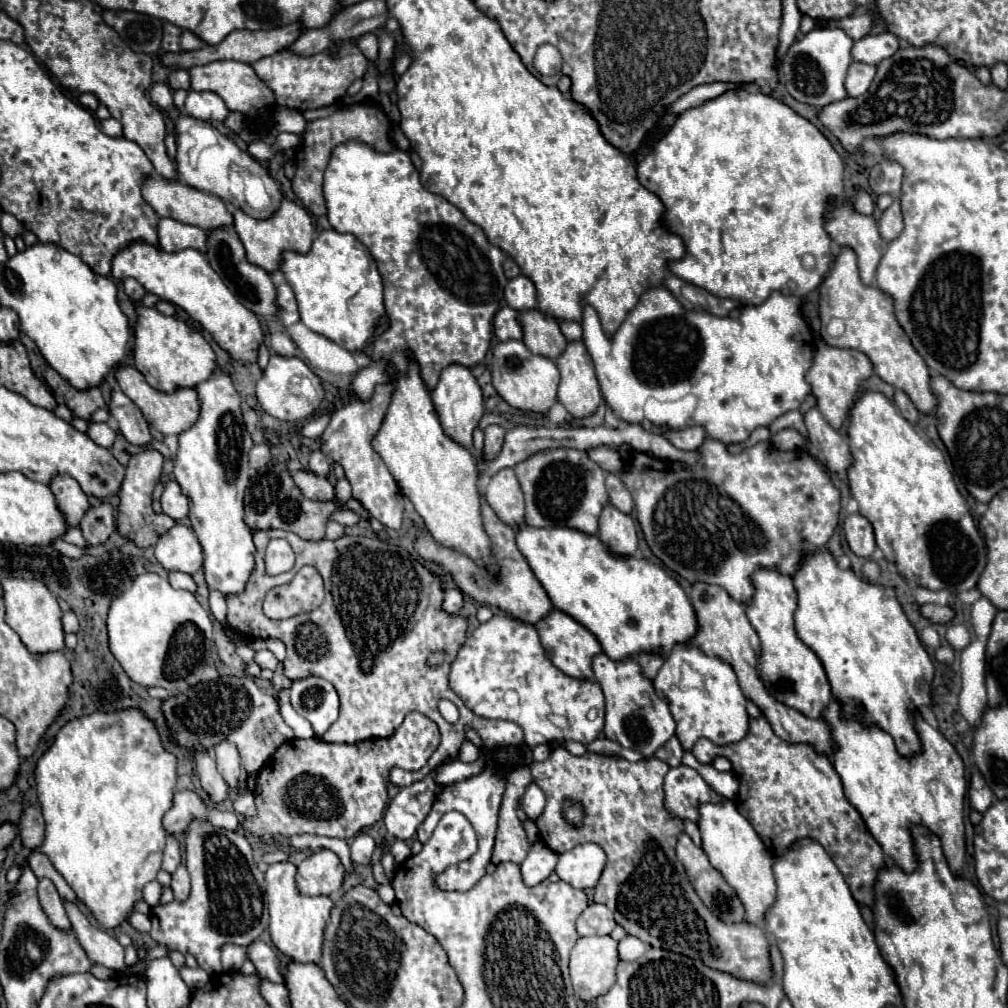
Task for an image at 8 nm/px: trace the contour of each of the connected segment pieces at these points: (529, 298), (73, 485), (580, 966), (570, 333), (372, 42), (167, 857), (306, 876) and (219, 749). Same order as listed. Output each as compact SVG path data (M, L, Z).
M519 275L515 279L511 279L505 287L505 301L511 309L515 311L527 311L527 309L535 309L537 305L537 291L531 279L527 279L525 275Z
M55 475L51 479L49 487L51 487L51 491L57 499L57 505L63 511L67 523L77 527L79 519L83 517L83 511L87 511L87 507L89 507L89 499L81 491L79 483L69 475Z
M611 935L579 937L571 949L571 981L575 995L591 1001L615 983L615 967L619 963L617 941Z
M559 321L559 329L567 341L581 339L581 325L577 321Z
M365 33L357 39L357 45L359 49L363 51L363 55L369 59L369 61L377 61L377 55L379 55L379 43L377 43L377 37L375 33Z
M167 835L167 847L163 851L163 865L161 865L161 869L167 871L167 873L173 873L179 863L181 863L181 845L179 845L177 837Z
M321 849L297 867L297 887L305 895L337 893L345 879L345 867L331 849Z
M221 741L215 745L215 757L217 757L217 767L223 779L231 789L239 785L239 775L241 775L241 759L239 753L235 751L233 743Z

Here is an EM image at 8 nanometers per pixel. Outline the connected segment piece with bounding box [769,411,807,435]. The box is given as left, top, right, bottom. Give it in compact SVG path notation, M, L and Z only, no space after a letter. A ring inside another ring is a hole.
M789 411L789 413L781 415L779 419L775 419L775 421L771 423L771 427L769 427L769 429L771 429L771 433L777 433L777 431L787 429L787 427L797 429L799 433L807 435L807 429L805 429L805 423L803 423L803 415L801 415L799 411Z

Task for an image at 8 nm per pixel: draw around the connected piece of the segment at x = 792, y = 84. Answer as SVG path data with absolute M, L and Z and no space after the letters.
M817 27L797 39L781 59L781 69L789 95L817 109L845 99L847 93L843 81L847 75L847 67L853 63L851 47L853 39L839 27Z

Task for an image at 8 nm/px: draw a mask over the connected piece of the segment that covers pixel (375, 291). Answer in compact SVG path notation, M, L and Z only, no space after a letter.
M325 229L313 239L309 253L283 251L279 269L295 293L305 327L335 341L347 351L365 349L377 319L385 313L383 281L375 267L375 259L371 259L371 253L355 235Z

